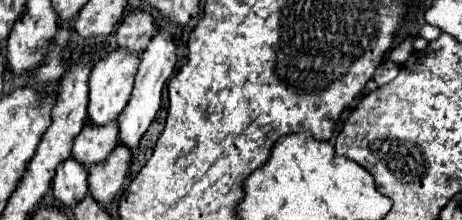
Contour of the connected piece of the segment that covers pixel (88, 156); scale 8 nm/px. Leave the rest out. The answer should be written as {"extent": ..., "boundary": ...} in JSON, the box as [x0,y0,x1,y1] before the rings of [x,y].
{"extent":[73,122,117,168],"boundary":[[[117,122],[105,128],[83,128],[73,142],[73,158],[83,166],[91,168],[117,148]]]}

